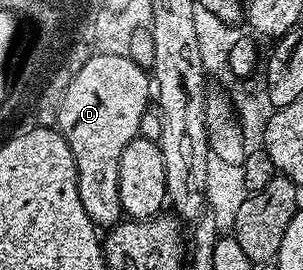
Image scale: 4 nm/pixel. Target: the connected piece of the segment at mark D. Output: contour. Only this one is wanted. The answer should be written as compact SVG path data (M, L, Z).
M93 52L62 95L55 128L66 139L74 155L78 175L78 199L86 207L86 215L101 230L119 225L125 216L118 195L118 163L122 151L140 131L140 120L150 107L149 70L143 69L125 54Z

